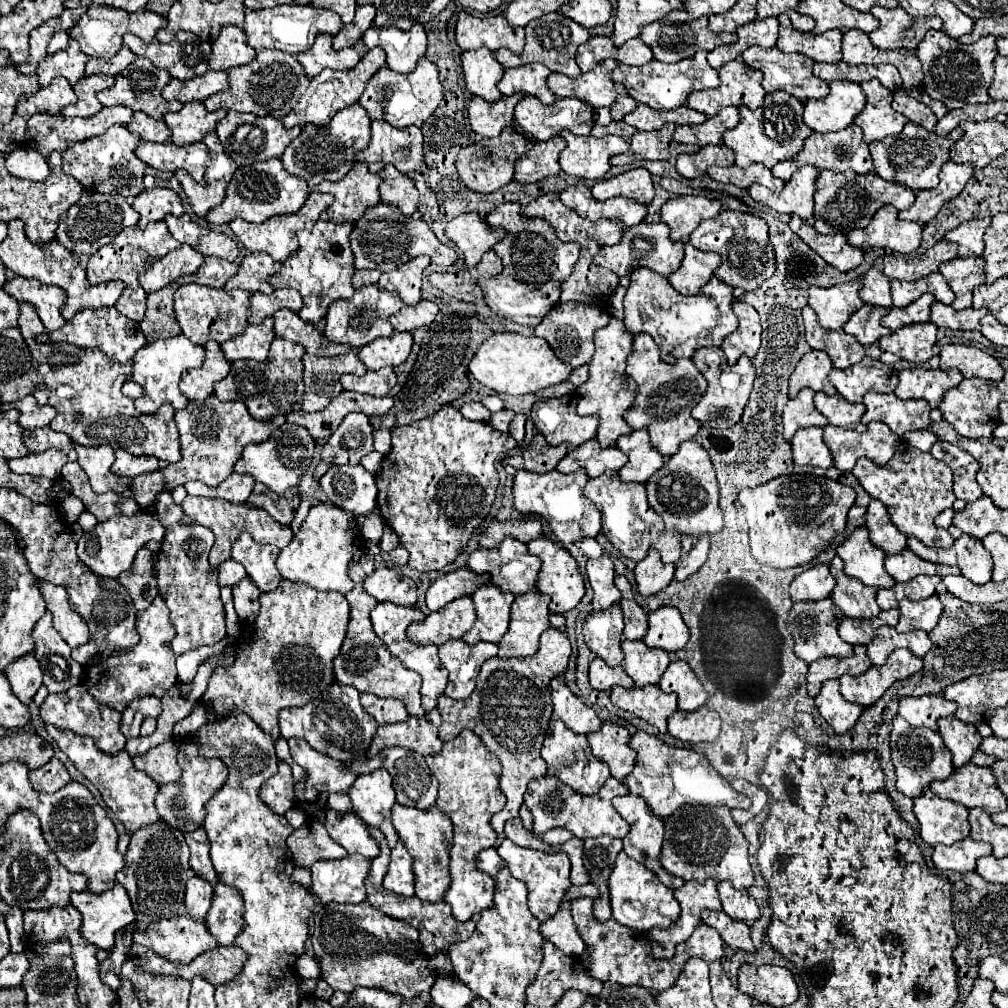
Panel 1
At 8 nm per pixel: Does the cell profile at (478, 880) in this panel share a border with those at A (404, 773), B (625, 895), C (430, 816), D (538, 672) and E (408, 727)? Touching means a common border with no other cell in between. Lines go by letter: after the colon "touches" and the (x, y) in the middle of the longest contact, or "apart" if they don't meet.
A: touches (434, 777)
B: apart
C: touches (450, 846)
D: touches (498, 778)
E: touches (436, 752)

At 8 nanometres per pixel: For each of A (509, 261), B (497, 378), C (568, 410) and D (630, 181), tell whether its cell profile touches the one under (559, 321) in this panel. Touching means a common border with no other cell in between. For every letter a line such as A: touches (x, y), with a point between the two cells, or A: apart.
A: touches (547, 313)
B: touches (553, 351)
C: apart
D: apart

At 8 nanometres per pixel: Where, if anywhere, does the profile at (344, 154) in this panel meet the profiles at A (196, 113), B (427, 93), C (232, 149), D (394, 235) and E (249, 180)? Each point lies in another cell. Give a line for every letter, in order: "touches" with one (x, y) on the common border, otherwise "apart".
A: apart
B: touches (365, 110)
C: touches (291, 141)
D: apart
E: touches (294, 174)

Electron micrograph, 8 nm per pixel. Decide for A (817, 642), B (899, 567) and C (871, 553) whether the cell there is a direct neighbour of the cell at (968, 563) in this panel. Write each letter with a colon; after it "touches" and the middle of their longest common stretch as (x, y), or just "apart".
A: apart
B: touches (911, 550)
C: apart

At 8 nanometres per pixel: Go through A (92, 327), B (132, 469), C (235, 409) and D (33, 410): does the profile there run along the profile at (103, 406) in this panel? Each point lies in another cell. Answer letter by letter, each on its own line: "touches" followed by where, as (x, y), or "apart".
A: touches (102, 353)
B: touches (138, 455)
C: touches (179, 440)
D: touches (56, 411)

